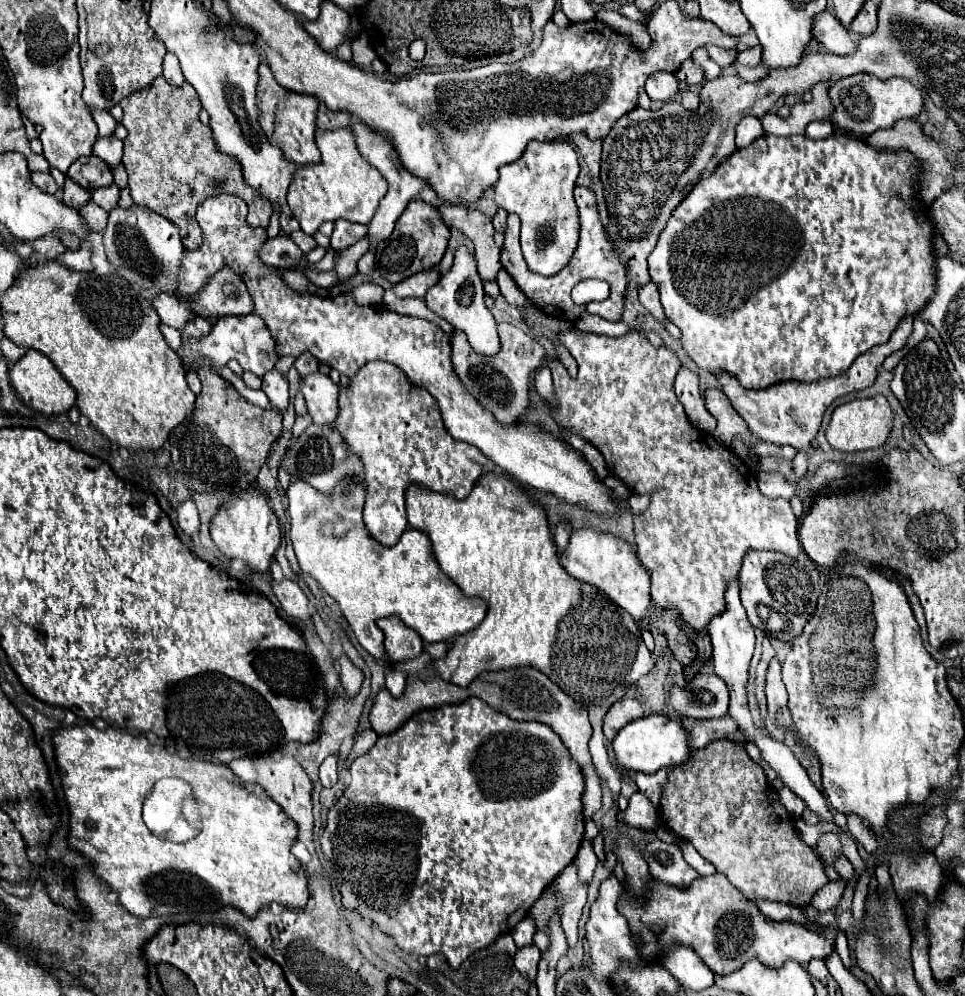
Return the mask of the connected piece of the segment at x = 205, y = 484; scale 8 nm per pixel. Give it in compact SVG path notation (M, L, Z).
M199 368L199 380L203 384L203 390L197 396L191 416L187 416L185 424L181 422L169 434L169 452L171 452L173 470L183 478L185 486L193 492L237 494L239 490L249 490L255 486L259 468L267 462L267 458L271 454L271 446L281 434L281 414L275 414L273 410L263 410L257 404L247 402L243 396L237 394L233 384L225 382L211 368Z

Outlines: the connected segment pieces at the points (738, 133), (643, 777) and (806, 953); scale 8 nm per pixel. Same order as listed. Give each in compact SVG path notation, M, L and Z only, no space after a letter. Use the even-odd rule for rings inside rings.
M745 116L739 124L737 124L737 130L735 130L735 144L737 148L743 148L743 146L749 146L751 142L755 142L759 136L763 136L765 130L761 126L761 120L755 118L755 116Z
M659 770L655 774L635 774L635 784L641 794L645 794L655 806L659 806L663 790L667 786L667 772L669 770Z
M723 874L703 876L687 890L651 878L643 896L635 896L625 884L617 908L629 922L641 960L649 966L663 966L663 958L673 946L691 946L717 976L739 970L751 958L759 958L769 968L781 968L789 960L805 968L813 958L827 958L835 942L835 930L831 926L825 928L825 934L817 934L795 922L773 922L765 918Z

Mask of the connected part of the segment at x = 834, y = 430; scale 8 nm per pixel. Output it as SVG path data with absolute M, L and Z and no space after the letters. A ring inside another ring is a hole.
M875 394L873 398L861 398L837 406L831 414L831 422L827 426L825 436L831 448L841 452L857 452L857 450L881 448L889 438L891 428L893 428L893 410L883 394Z

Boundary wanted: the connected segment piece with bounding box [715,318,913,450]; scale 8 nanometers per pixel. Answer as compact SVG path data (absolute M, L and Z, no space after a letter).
M903 318L903 322L897 326L895 334L891 336L891 340L887 344L875 346L873 350L869 350L867 354L861 354L851 368L845 374L833 376L833 378L821 378L817 382L781 382L775 386L769 386L765 390L747 390L743 388L735 376L731 376L729 372L721 370L715 374L717 382L721 384L721 390L727 394L727 398L731 400L733 408L739 412L741 418L745 418L751 434L763 442L773 442L773 444L789 444L795 450L807 450L811 446L811 440L815 438L819 426L821 426L821 418L825 408L837 400L839 396L845 396L849 392L855 390L863 390L867 386L873 384L875 376L877 376L877 368L881 366L881 362L901 350L909 336L913 332L913 318Z

